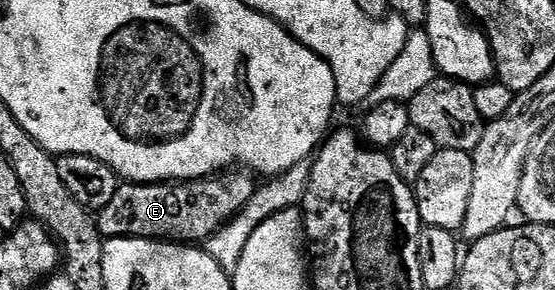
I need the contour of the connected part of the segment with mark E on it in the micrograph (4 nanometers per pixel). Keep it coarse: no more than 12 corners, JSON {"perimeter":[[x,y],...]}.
{"perimeter":[[246,172],[120,184],[104,239],[206,242],[254,196]]}

